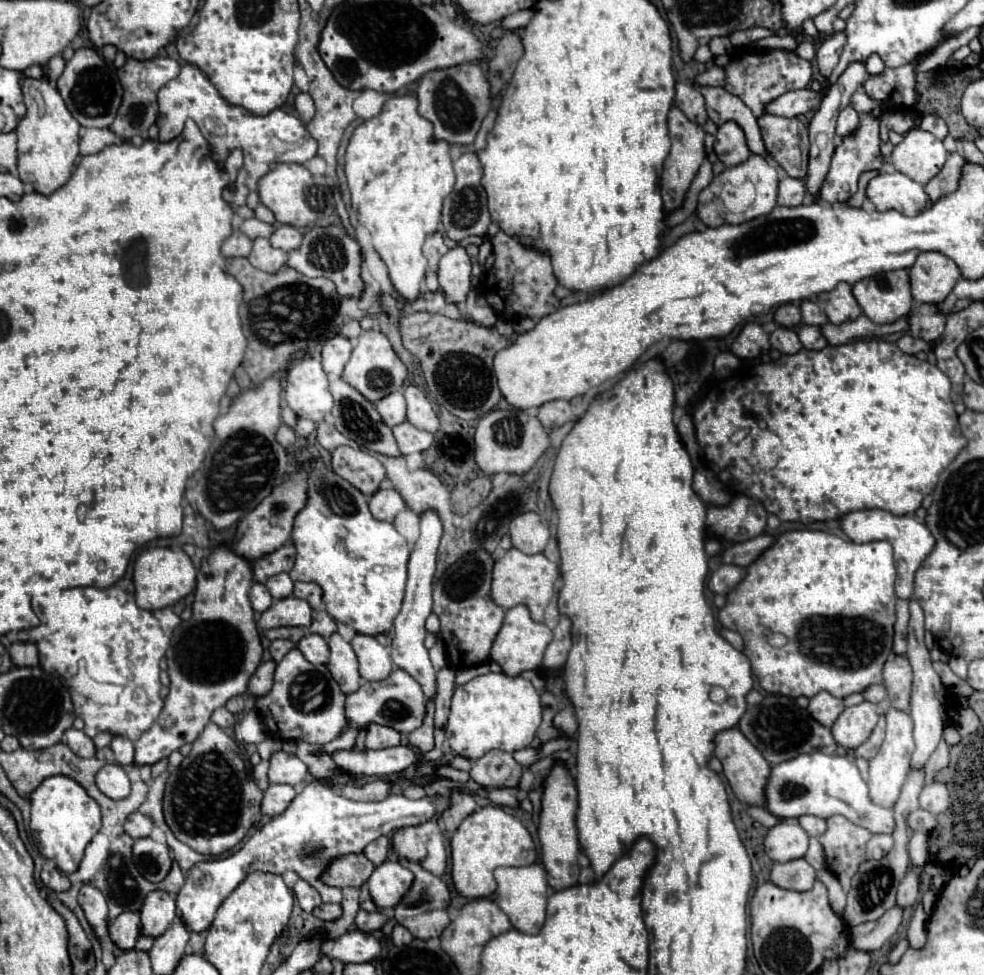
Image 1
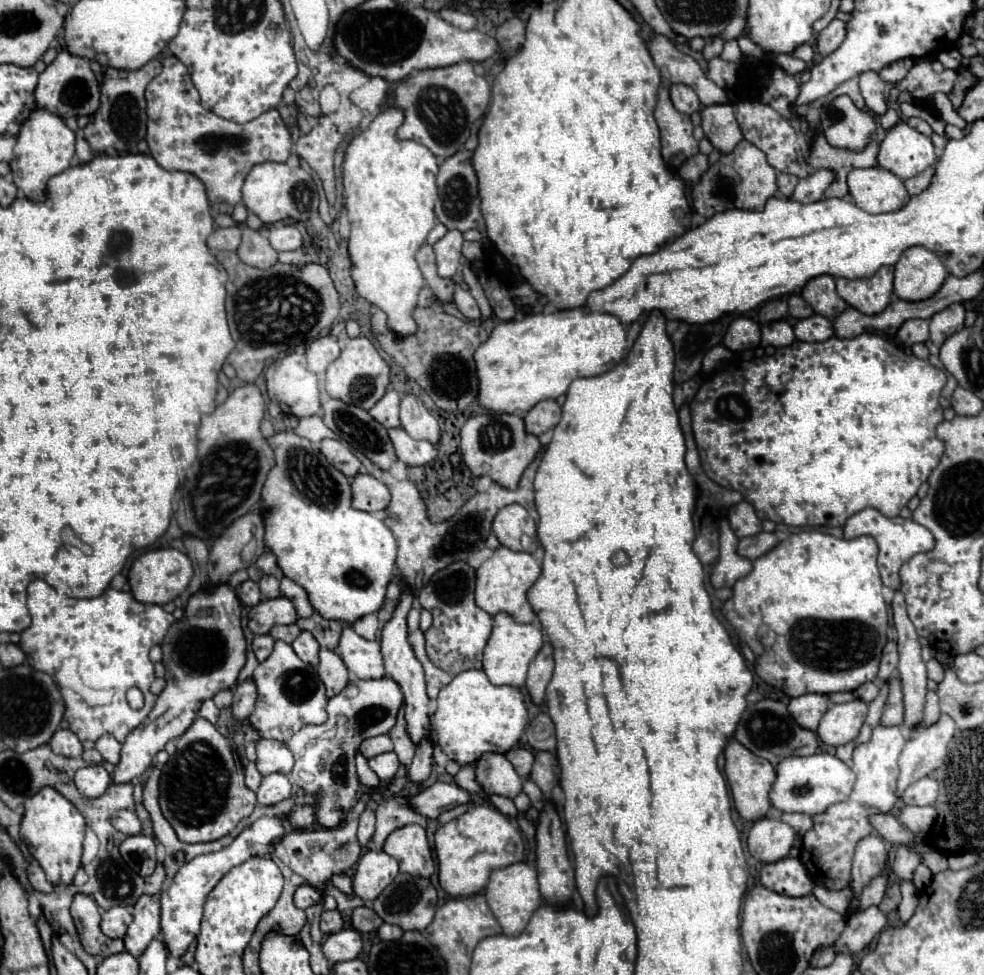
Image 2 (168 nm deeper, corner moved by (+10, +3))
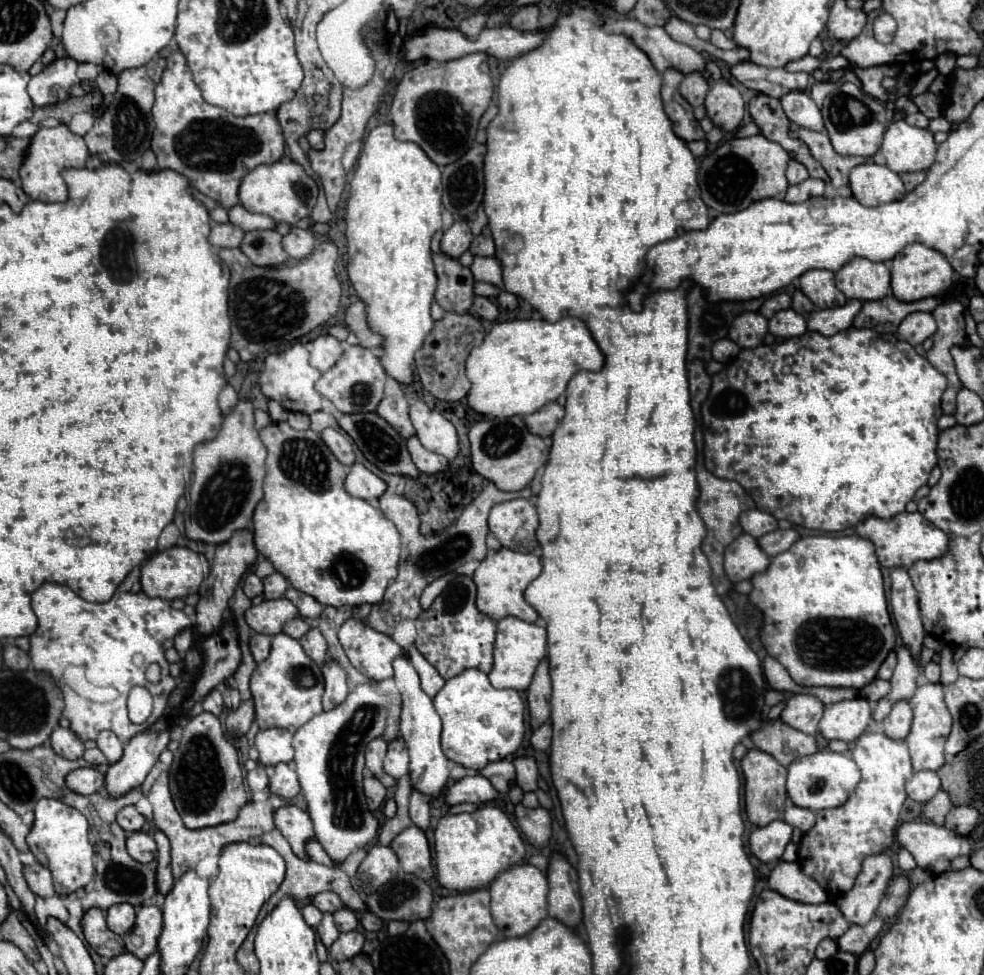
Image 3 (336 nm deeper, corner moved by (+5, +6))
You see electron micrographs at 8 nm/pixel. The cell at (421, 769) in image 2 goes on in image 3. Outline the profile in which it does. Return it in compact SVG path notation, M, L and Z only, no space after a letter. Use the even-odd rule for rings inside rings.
M413 788L413 794L411 794L409 816L411 816L413 824L427 830L427 826L429 826L429 802L427 802L427 796L423 792L419 792L417 788Z

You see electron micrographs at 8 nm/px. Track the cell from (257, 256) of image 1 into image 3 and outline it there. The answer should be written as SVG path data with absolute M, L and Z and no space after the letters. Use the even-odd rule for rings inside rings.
M275 230L247 232L239 248L255 266L277 266L287 260L287 254L281 246L281 234Z

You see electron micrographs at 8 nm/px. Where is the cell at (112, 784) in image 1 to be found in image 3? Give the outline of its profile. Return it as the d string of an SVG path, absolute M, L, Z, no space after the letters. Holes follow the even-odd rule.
M87 766L87 768L79 768L79 770L69 772L65 782L67 782L67 786L73 792L89 796L89 794L95 794L95 792L103 790L103 786L105 786L105 774L99 772L93 766Z

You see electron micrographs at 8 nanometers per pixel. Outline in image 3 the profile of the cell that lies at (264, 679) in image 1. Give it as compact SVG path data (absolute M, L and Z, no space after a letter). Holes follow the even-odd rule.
M243 700L237 710L229 712L229 716L225 720L225 726L227 726L227 730L231 734L241 736L241 734L247 734L253 718L255 718L255 706L253 706L253 702L251 700Z

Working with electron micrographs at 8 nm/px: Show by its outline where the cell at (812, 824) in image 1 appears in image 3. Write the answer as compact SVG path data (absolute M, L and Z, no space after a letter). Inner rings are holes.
M789 806L785 810L785 822L789 822L791 826L807 832L807 830L811 830L815 826L815 812L799 808L799 806Z

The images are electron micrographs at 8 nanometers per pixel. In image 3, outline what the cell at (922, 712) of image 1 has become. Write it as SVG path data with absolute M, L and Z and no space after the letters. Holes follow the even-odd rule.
M905 568L893 570L891 574L890 606L893 618L897 622L897 630L901 634L903 644L909 648L913 658L921 656L925 630L921 624L921 616L917 610L917 590L913 590L911 578Z

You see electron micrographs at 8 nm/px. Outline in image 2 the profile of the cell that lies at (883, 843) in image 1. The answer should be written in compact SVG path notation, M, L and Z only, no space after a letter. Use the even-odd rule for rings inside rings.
M876 835L864 837L856 845L856 853L854 853L852 881L850 881L852 891L860 893L860 889L864 889L864 885L868 885L868 881L872 881L872 877L878 877L884 869L886 869L884 841Z

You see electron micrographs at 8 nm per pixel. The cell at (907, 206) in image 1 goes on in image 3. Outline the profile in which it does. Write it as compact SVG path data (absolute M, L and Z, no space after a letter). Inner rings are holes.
M867 162L849 172L853 198L863 206L879 206L905 198L901 176L883 164Z

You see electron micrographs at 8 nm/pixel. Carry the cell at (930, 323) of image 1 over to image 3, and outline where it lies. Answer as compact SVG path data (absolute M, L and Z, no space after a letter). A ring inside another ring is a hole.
M927 312L909 314L897 330L897 338L903 340L903 342L909 342L911 346L923 344L923 340L931 338L933 334L935 334L935 320Z

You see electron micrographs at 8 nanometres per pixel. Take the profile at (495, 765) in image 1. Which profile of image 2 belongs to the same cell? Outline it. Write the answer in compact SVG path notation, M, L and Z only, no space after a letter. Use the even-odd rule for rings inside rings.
M488 753L476 763L476 779L490 795L504 795L514 799L522 791L522 779L512 763L498 753Z

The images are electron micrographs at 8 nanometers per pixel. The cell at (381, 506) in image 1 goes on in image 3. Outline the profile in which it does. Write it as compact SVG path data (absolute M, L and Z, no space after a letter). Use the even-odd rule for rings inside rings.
M355 462L349 468L347 480L345 480L345 490L361 500L377 500L385 494L387 484L375 476L371 470L367 470L361 462Z

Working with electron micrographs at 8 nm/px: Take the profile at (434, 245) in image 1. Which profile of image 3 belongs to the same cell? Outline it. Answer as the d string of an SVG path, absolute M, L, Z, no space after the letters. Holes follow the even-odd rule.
M433 254L437 290L435 300L443 310L453 310L457 314L467 312L473 304L473 274L469 268L461 266L457 260L445 254Z

